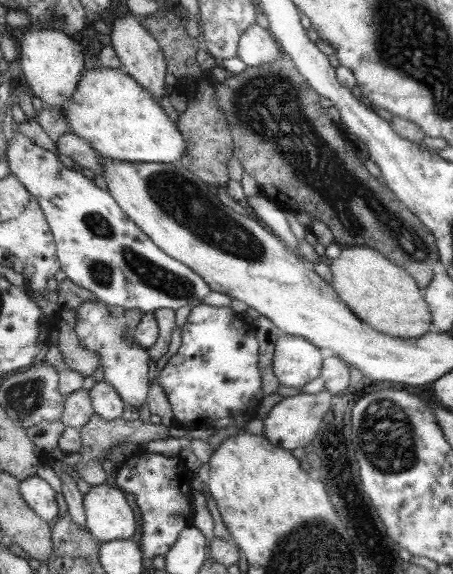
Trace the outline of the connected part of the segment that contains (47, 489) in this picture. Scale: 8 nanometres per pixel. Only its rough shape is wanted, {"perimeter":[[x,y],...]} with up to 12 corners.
{"perimeter":[[38,475],[20,481],[29,506],[46,522],[58,518],[52,486]]}

